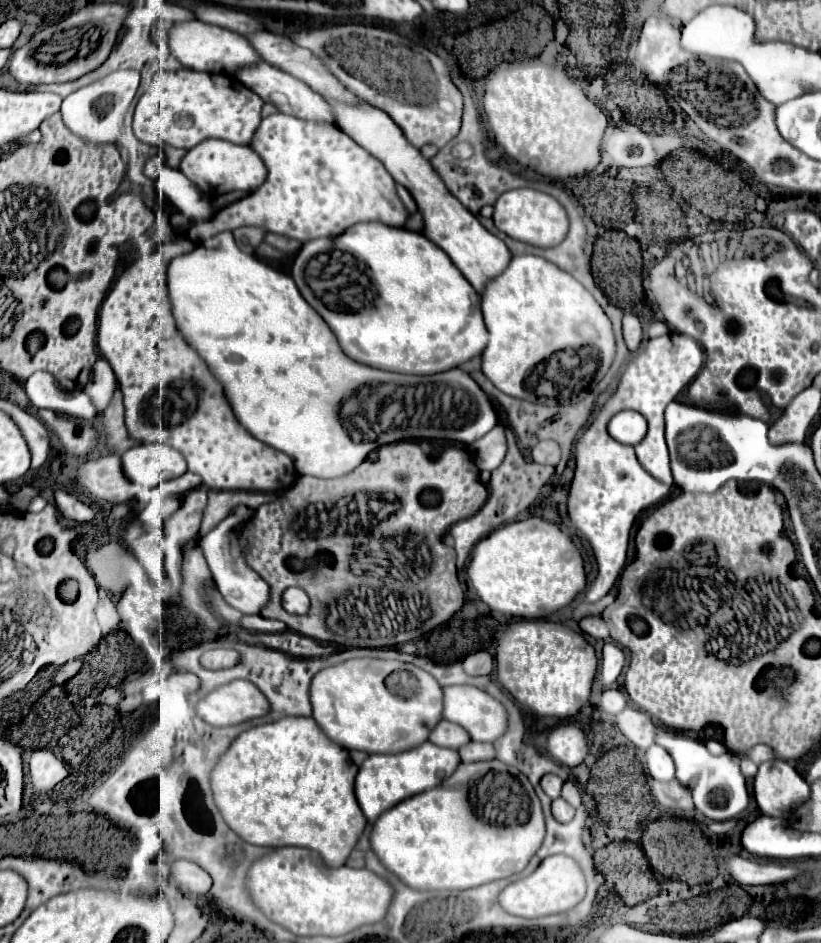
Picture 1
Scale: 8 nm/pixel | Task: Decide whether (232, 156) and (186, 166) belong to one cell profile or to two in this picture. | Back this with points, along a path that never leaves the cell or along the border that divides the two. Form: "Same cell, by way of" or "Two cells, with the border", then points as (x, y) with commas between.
Same cell, by way of (219, 166), (186, 167)

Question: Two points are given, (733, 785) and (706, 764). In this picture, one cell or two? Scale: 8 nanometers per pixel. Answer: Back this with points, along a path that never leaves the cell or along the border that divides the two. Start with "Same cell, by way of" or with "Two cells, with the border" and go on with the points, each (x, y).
Same cell, by way of (731, 780)

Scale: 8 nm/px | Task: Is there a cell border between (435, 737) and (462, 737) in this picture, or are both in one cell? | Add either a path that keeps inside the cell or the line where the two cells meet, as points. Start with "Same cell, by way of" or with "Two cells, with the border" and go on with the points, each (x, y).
Same cell, by way of (442, 740)

